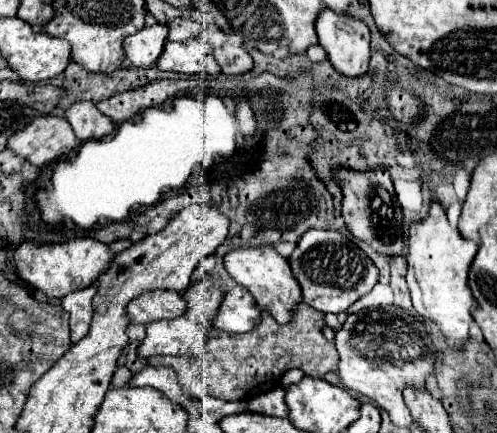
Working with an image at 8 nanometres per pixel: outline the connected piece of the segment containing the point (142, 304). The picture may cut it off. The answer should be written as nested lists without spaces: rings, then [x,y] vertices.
[[[149,290],[139,294],[127,306],[127,318],[133,324],[149,324],[153,320],[177,318],[185,312],[185,300],[173,290]]]

